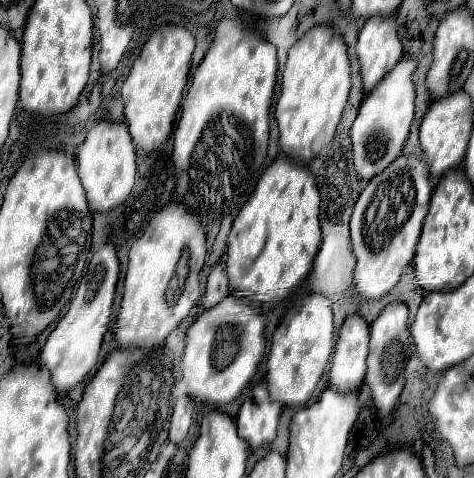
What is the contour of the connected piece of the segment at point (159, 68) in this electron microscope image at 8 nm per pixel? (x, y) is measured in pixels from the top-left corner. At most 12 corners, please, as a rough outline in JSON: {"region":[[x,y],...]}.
{"region":[[158,26],[122,86],[134,146],[158,150],[188,82],[194,36]]}

